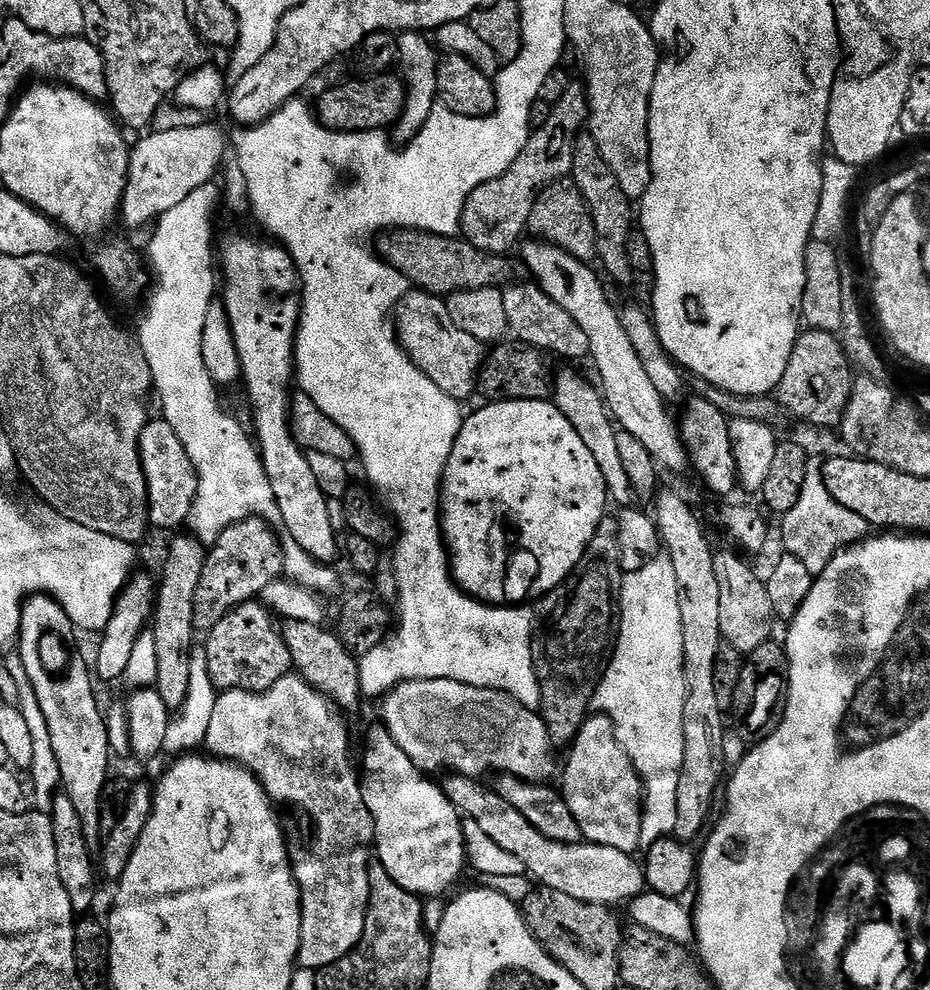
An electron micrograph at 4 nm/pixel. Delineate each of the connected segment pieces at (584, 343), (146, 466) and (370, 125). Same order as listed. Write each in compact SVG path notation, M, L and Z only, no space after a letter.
M513 282L503 289L504 301L506 302L506 322L508 332L511 333L519 343L528 344L531 348L539 348L545 354L553 352L556 356L561 356L564 360L580 360L590 353L590 341L582 331L582 326L554 302L540 285L535 282L519 284Z
M152 418L142 432L140 439L142 470L146 474L148 487L148 519L151 527L176 528L196 508L198 474L186 446L174 434L174 426L163 418Z
M368 74L363 78L365 80L348 80L321 94L320 101L314 104L314 111L322 127L335 132L378 132L395 125L408 100L403 79L396 74Z

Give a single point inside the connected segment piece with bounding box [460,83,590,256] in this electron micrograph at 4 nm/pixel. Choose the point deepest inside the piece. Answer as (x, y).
(495, 215)

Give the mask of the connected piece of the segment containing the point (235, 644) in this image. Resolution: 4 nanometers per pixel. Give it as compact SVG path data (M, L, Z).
M260 602L239 604L218 626L207 633L206 651L210 678L218 690L246 690L265 692L283 676L293 671L290 650L284 641L283 631L276 628L277 617L271 608Z

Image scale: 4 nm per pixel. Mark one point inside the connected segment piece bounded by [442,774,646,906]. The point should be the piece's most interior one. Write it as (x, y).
(595, 874)

